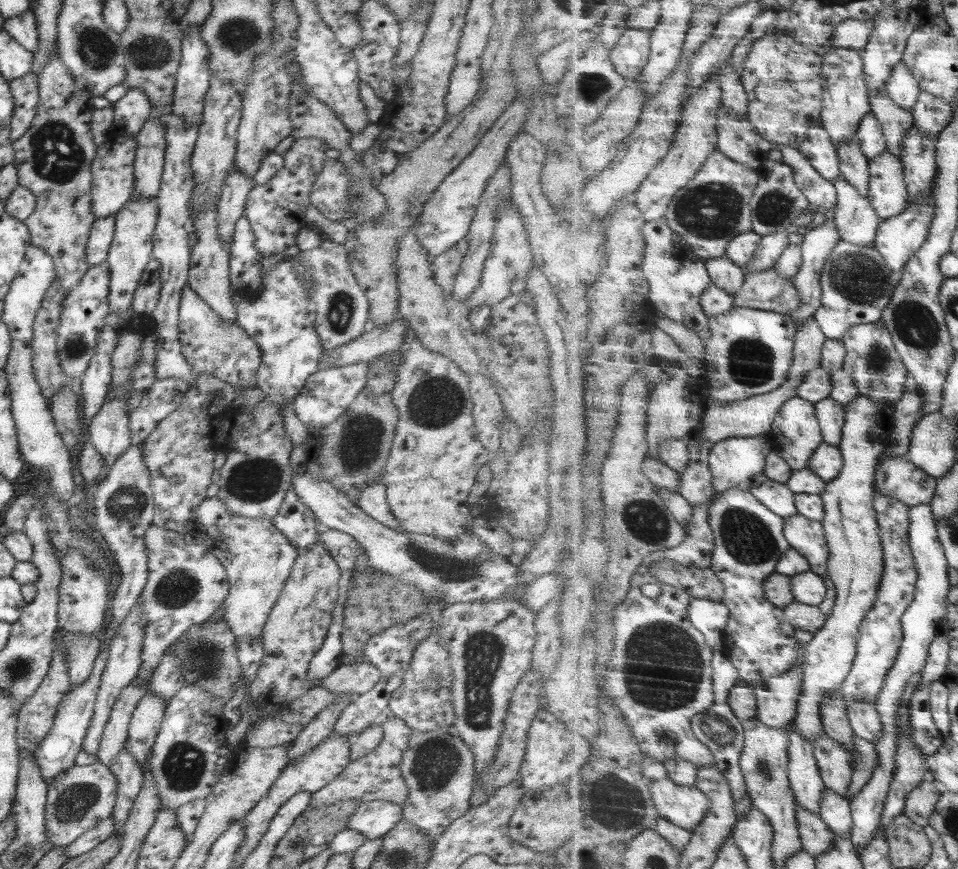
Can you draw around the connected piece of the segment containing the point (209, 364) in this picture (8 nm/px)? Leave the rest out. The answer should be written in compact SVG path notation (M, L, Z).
M188 285L181 290L179 304L181 353L194 371L219 378L240 388L254 387L261 350L249 334L235 322L224 322Z

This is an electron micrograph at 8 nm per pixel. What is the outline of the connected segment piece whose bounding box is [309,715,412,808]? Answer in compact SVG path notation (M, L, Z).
M392 715L384 722L380 729L383 731L382 742L372 752L349 761L346 768L335 776L324 788L311 793L309 806L312 808L330 806L341 800L361 800L368 802L373 800L384 800L402 804L408 796L408 785L404 780L400 770L402 762L403 750L408 746L410 736L412 735L411 728L406 726L406 723Z

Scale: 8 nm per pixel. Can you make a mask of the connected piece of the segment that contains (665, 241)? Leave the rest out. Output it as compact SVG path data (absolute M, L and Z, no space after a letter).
M667 217L646 223L643 233L647 240L647 255L644 260L643 270L651 284L650 304L654 304L656 308L672 318L672 320L687 324L704 340L712 338L711 317L702 304L703 294L713 285L707 262L704 261L704 258L699 258L693 251L693 247L685 242L684 237L669 226Z

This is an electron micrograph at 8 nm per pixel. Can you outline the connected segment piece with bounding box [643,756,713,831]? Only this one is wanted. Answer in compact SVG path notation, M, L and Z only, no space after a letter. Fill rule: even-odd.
M650 756L643 767L662 817L693 831L703 824L713 804L703 790L674 782L666 763Z

